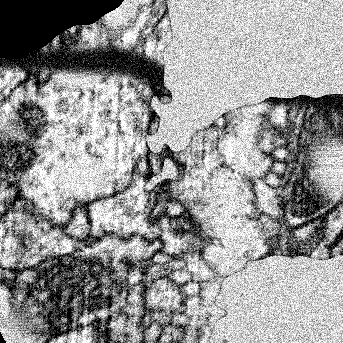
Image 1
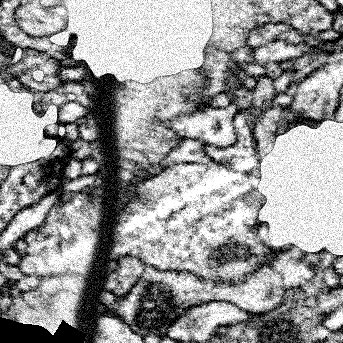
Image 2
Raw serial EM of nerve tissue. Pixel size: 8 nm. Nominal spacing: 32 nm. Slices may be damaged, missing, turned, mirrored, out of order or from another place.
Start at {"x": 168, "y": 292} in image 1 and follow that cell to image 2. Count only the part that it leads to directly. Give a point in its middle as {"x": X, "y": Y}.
{"x": 262, "y": 99}

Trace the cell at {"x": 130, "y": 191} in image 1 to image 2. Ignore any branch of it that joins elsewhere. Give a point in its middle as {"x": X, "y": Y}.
{"x": 242, "y": 154}

